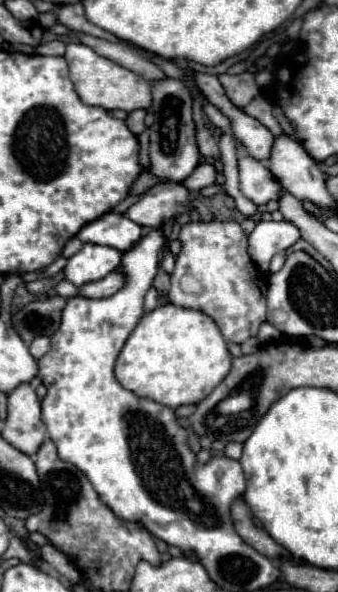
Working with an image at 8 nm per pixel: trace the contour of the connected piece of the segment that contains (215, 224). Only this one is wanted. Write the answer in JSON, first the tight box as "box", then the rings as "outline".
{"box":[167,221,267,343],"outline":[[[195,221],[183,225],[179,233],[181,251],[175,257],[175,271],[171,275],[171,285],[167,299],[177,307],[201,309],[219,325],[227,343],[243,343],[249,337],[255,337],[259,325],[267,319],[267,299],[265,299],[265,279],[259,275],[255,263],[247,253],[247,235],[243,233],[237,221]]]}

